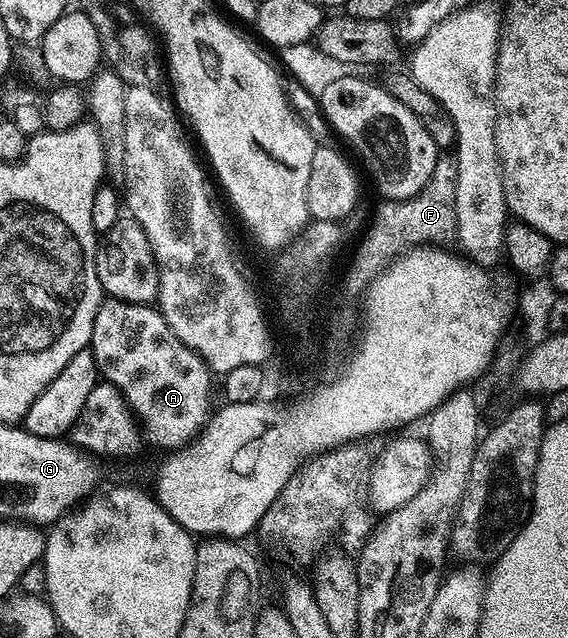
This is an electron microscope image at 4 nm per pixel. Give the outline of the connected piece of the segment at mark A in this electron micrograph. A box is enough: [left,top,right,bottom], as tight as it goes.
[88,297,212,448]

